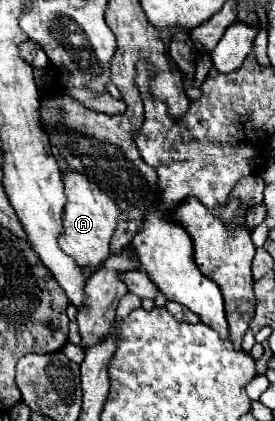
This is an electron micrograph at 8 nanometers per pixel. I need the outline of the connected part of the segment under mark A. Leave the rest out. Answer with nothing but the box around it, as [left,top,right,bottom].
[59,170,119,266]

